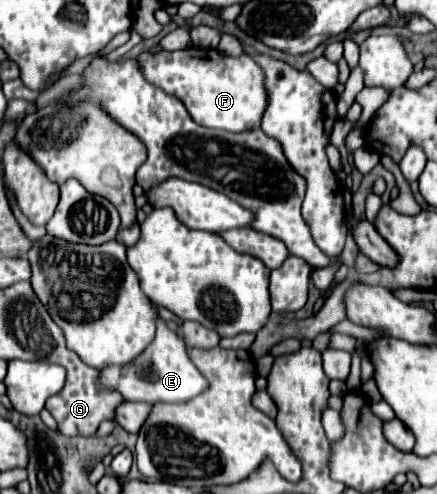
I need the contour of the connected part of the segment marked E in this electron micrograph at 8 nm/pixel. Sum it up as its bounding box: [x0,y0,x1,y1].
[98,318,208,404]

